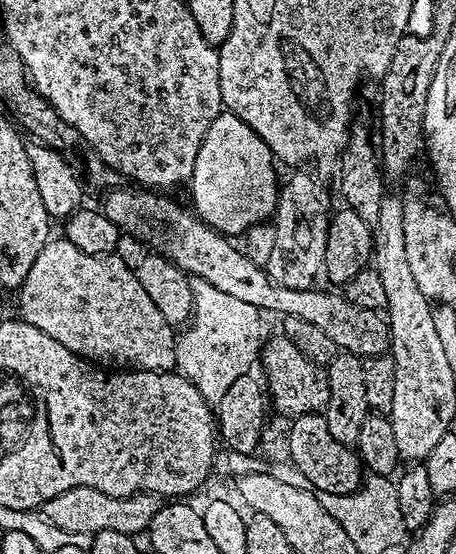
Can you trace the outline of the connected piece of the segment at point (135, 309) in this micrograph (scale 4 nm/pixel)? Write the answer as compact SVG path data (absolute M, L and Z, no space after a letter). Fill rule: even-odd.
M65 239L48 240L47 246L37 255L29 275L25 275L17 290L22 320L35 325L49 339L57 339L61 347L69 347L78 357L86 357L103 367L118 367L123 371L171 371L176 368L175 346L177 333L165 315L157 309L157 303L149 297L139 282L136 270L131 269L119 255L91 255L81 251Z

